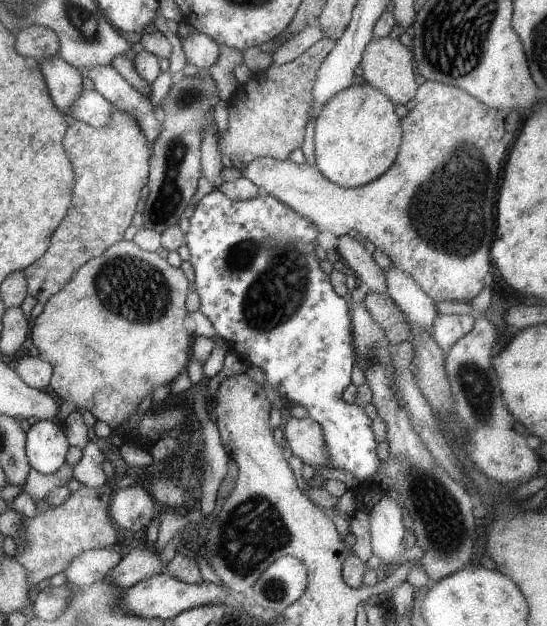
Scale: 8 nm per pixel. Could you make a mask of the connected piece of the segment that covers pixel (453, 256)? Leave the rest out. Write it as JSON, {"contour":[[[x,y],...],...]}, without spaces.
{"contour":[[[424,81],[422,85],[417,86],[414,94],[414,107],[408,110],[406,115],[400,120],[402,127],[402,143],[398,146],[398,153],[392,162],[392,165],[386,169],[382,175],[379,175],[371,182],[365,183],[360,187],[345,188],[336,183],[328,181],[324,175],[320,175],[320,171],[309,164],[295,164],[289,159],[277,160],[270,157],[258,157],[250,163],[239,165],[242,177],[248,179],[259,187],[261,192],[264,192],[277,200],[280,200],[285,205],[288,205],[292,211],[296,211],[302,217],[306,217],[314,223],[318,232],[328,231],[338,237],[347,234],[348,231],[357,231],[360,237],[370,241],[372,245],[380,253],[387,255],[394,268],[403,271],[406,275],[412,277],[412,281],[432,299],[434,302],[442,301],[466,301],[469,302],[479,291],[484,287],[484,275],[490,271],[491,258],[489,255],[490,246],[494,239],[495,231],[495,211],[496,193],[498,193],[498,179],[500,179],[500,171],[503,171],[505,156],[508,152],[509,145],[504,141],[504,120],[505,110],[490,109],[490,107],[480,103],[476,97],[472,97],[466,91],[449,86],[443,83]]]}

